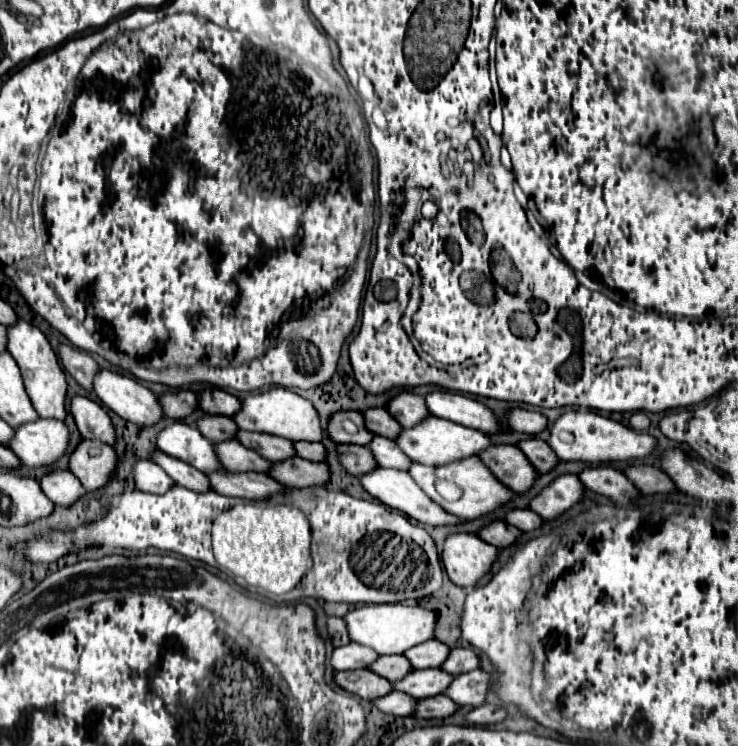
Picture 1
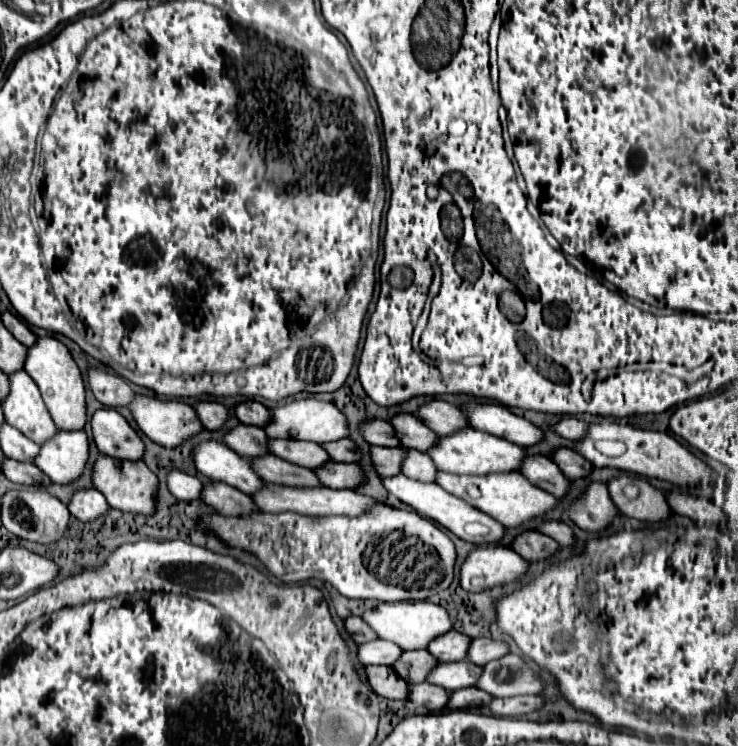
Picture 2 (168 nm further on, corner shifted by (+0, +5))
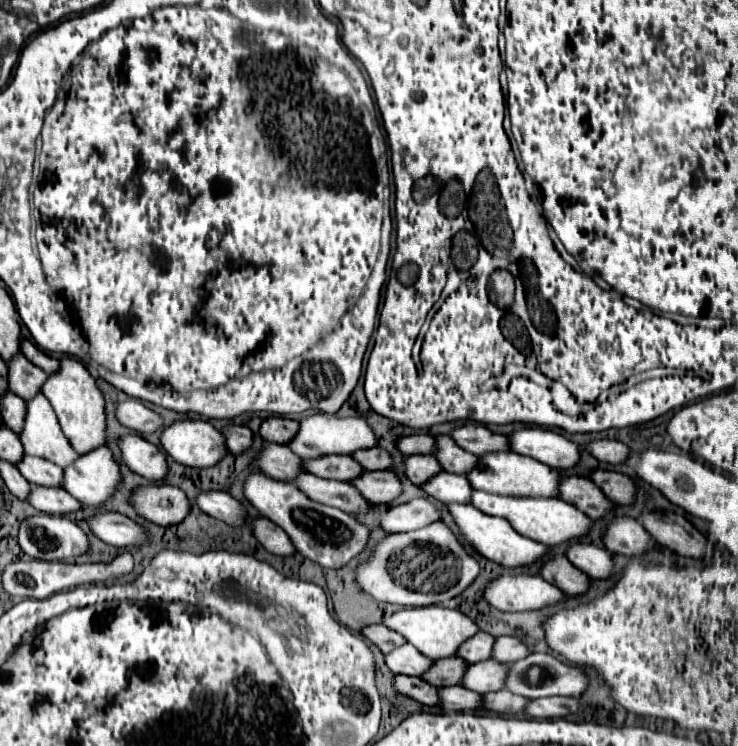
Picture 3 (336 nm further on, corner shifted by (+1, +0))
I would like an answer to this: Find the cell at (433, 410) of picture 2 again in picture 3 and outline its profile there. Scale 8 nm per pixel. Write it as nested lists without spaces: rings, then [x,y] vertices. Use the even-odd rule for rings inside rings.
[[[467,423],[463,427],[457,427],[457,429],[451,431],[451,437],[461,449],[465,449],[465,451],[469,451],[473,455],[493,453],[493,449],[509,451],[509,445],[505,445],[505,435],[491,433],[481,423]]]

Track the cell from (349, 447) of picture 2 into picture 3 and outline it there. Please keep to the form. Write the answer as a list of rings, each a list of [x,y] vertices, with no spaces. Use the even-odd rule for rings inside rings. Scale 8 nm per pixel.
[[[373,447],[373,449],[359,449],[351,455],[363,469],[367,471],[379,471],[379,469],[389,469],[391,467],[391,457],[387,451]]]

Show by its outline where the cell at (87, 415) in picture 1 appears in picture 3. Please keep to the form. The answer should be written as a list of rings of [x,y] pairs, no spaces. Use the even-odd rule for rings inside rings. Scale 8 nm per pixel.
[[[123,435],[119,439],[119,449],[121,449],[121,461],[127,469],[133,473],[145,477],[147,481],[159,481],[167,473],[167,463],[165,463],[165,453],[145,441],[141,435]]]

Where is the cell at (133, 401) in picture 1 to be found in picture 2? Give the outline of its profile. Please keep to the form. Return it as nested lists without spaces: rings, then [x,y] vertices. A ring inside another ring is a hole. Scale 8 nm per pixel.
[[[136,396],[130,406],[140,430],[164,448],[178,448],[198,436],[204,426],[194,408],[180,400],[158,400]]]

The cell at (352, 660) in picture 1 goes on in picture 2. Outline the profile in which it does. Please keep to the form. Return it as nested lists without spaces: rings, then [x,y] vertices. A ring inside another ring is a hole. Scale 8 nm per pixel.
[[[372,640],[358,646],[358,662],[364,666],[380,664],[380,666],[392,666],[398,656],[402,656],[404,650],[398,648],[398,644],[390,640]]]

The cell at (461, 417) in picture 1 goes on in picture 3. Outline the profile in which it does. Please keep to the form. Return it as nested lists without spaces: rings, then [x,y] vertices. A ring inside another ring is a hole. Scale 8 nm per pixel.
[[[541,427],[513,431],[509,435],[509,447],[513,453],[533,457],[553,469],[569,469],[579,461],[579,449],[575,443]]]

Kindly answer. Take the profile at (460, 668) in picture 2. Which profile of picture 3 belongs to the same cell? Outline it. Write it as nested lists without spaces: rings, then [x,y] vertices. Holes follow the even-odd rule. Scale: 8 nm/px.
[[[487,659],[473,663],[465,669],[465,675],[461,679],[461,685],[469,691],[475,693],[489,693],[489,691],[499,691],[503,689],[503,679],[505,679],[505,669],[509,665],[497,665],[497,661]]]

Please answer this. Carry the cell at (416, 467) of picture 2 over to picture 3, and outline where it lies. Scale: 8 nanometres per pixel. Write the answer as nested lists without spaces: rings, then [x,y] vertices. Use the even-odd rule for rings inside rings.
[[[441,471],[433,477],[429,477],[425,483],[419,485],[429,497],[441,501],[441,503],[469,503],[471,485],[465,481],[463,475]]]

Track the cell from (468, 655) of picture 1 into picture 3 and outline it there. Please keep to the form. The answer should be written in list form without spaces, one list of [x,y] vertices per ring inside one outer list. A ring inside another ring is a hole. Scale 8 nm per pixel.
[[[497,637],[491,659],[499,661],[499,663],[513,663],[527,655],[529,655],[529,649],[517,637]]]

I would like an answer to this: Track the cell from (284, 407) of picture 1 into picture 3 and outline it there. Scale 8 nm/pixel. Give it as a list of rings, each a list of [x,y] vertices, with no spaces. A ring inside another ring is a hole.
[[[315,413],[299,421],[299,431],[287,443],[287,447],[299,457],[319,457],[327,453],[351,455],[357,449],[369,449],[375,445],[375,435],[371,427],[361,417],[335,417],[327,413]]]

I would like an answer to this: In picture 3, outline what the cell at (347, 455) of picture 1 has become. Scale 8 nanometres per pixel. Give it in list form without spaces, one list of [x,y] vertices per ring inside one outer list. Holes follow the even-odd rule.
[[[409,455],[405,457],[405,475],[413,485],[421,485],[423,477],[433,477],[433,473],[439,473],[441,467],[437,467],[437,461],[433,461],[433,455]]]

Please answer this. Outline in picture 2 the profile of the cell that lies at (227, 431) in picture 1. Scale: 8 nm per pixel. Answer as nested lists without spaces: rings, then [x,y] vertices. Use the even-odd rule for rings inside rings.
[[[240,424],[240,426],[232,428],[226,434],[226,446],[230,446],[234,452],[238,452],[244,458],[270,454],[270,450],[266,448],[266,444],[268,444],[268,436],[258,426]]]

